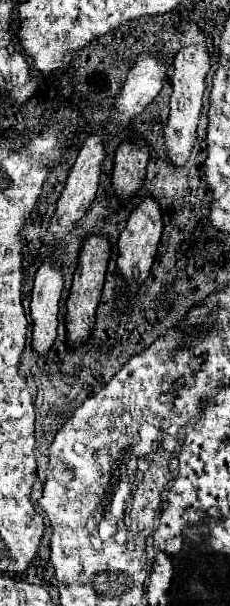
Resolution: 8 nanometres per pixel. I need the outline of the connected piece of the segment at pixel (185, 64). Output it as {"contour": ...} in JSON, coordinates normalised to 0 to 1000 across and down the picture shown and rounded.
{"contour":[[[813,76],[761,92],[761,119],[752,119],[752,155],[743,155],[743,185],[735,185],[735,201],[717,211],[717,238],[735,244],[735,257],[770,274],[796,274],[830,254],[839,234],[848,234],[848,215],[874,188],[874,165],[891,152],[891,125],[917,109],[917,96],[891,76]]]}

